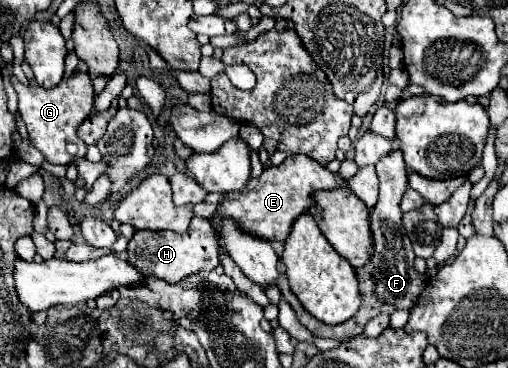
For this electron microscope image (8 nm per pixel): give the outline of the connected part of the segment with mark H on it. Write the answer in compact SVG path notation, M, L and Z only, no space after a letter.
M193 216L187 234L175 234L169 230L165 232L141 230L141 232L135 232L135 236L129 240L127 262L135 264L135 268L139 268L141 272L151 272L153 276L159 276L167 282L179 282L195 272L201 272L201 270L209 272L219 266L217 234L211 222L201 216Z

